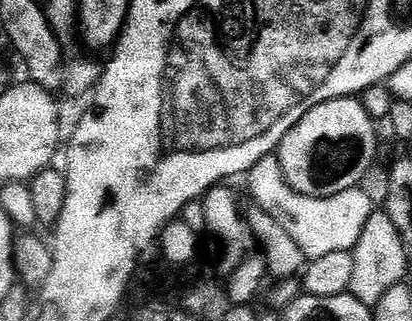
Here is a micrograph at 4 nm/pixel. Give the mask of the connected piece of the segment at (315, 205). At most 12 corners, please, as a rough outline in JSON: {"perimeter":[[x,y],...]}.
{"perimeter":[[276,154],[249,171],[253,201],[309,261],[353,251],[376,210],[361,187],[298,193]]}

